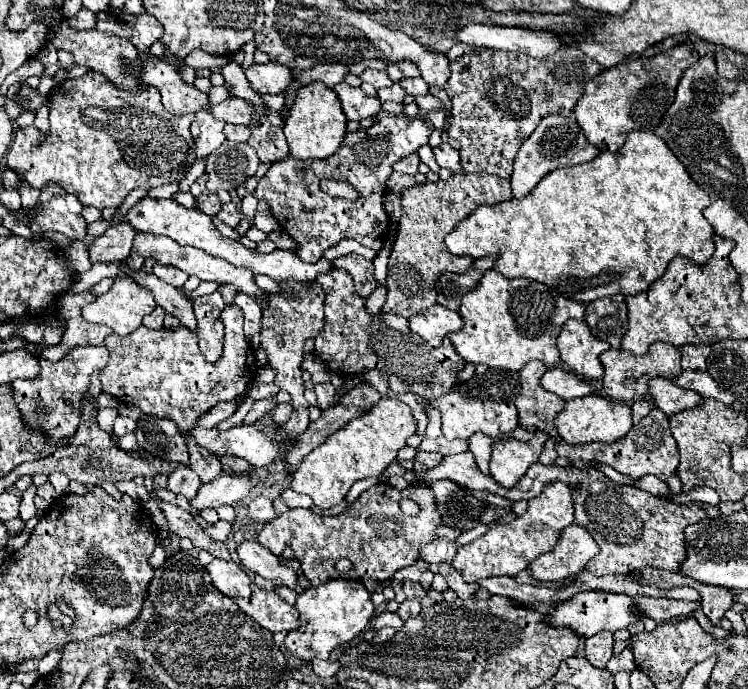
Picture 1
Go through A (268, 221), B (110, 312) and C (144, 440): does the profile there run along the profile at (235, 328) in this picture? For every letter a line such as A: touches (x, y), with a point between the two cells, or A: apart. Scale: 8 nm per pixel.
A: apart
B: touches (126, 334)
C: touches (166, 417)

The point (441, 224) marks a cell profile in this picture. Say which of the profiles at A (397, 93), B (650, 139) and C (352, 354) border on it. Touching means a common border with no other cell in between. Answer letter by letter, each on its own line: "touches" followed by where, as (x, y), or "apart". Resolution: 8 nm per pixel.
A: apart
B: touches (461, 222)
C: touches (395, 313)

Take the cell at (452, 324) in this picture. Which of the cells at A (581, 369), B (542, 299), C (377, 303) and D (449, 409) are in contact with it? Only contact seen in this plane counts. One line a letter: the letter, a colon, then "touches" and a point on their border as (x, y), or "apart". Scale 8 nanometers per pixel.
A: apart
B: touches (462, 323)
C: apart
D: apart

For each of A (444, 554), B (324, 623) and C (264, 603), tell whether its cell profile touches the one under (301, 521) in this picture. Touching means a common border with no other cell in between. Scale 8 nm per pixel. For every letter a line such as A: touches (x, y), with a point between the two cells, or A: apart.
A: touches (425, 545)
B: touches (346, 579)
C: apart

